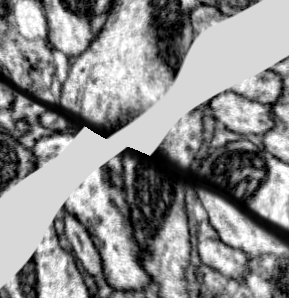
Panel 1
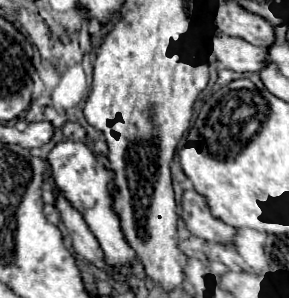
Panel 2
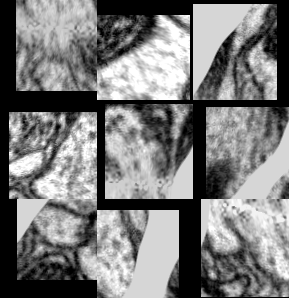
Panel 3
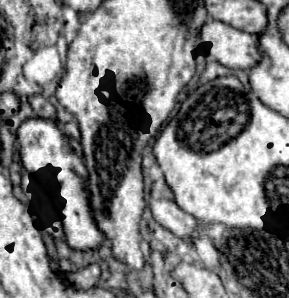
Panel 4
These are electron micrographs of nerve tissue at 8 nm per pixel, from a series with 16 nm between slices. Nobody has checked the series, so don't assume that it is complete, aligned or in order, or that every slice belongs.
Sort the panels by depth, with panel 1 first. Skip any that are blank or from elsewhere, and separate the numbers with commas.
1, 4, 3, 2

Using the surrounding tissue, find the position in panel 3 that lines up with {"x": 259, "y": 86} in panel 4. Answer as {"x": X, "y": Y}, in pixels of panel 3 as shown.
{"x": 86, "y": 265}

